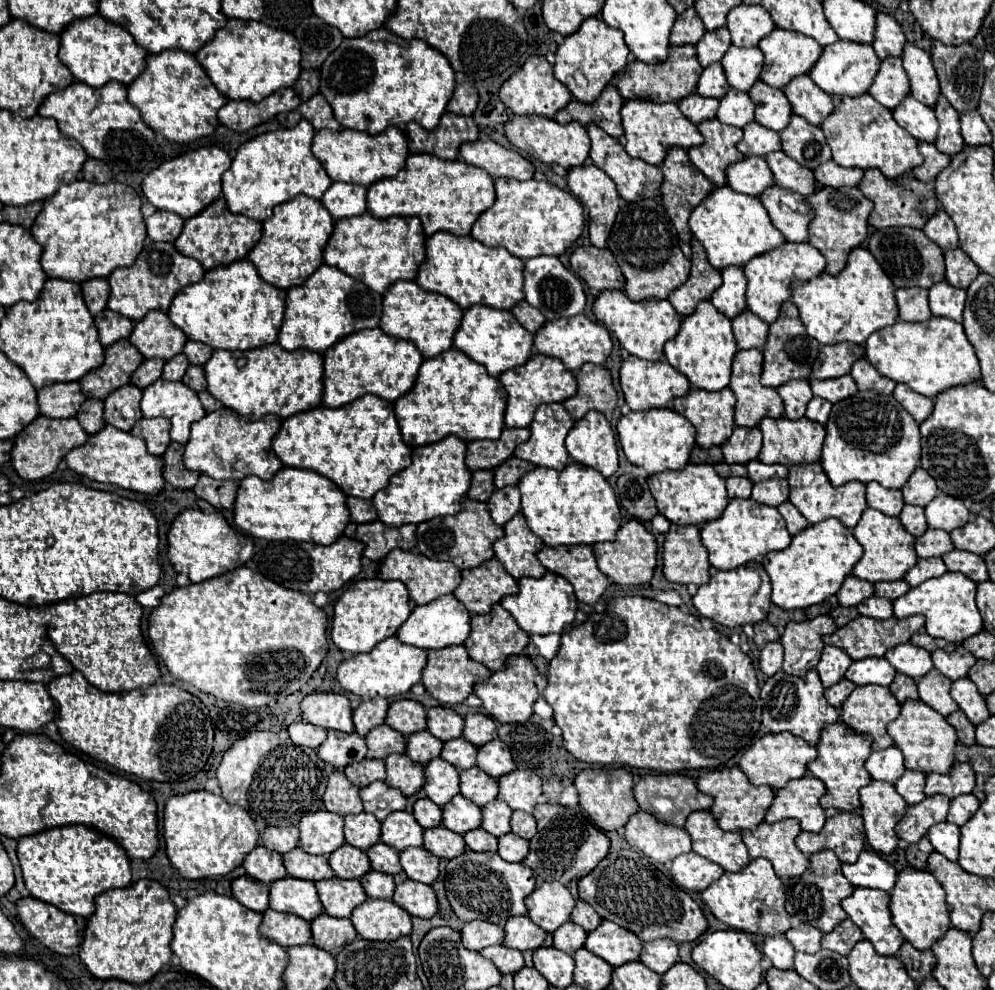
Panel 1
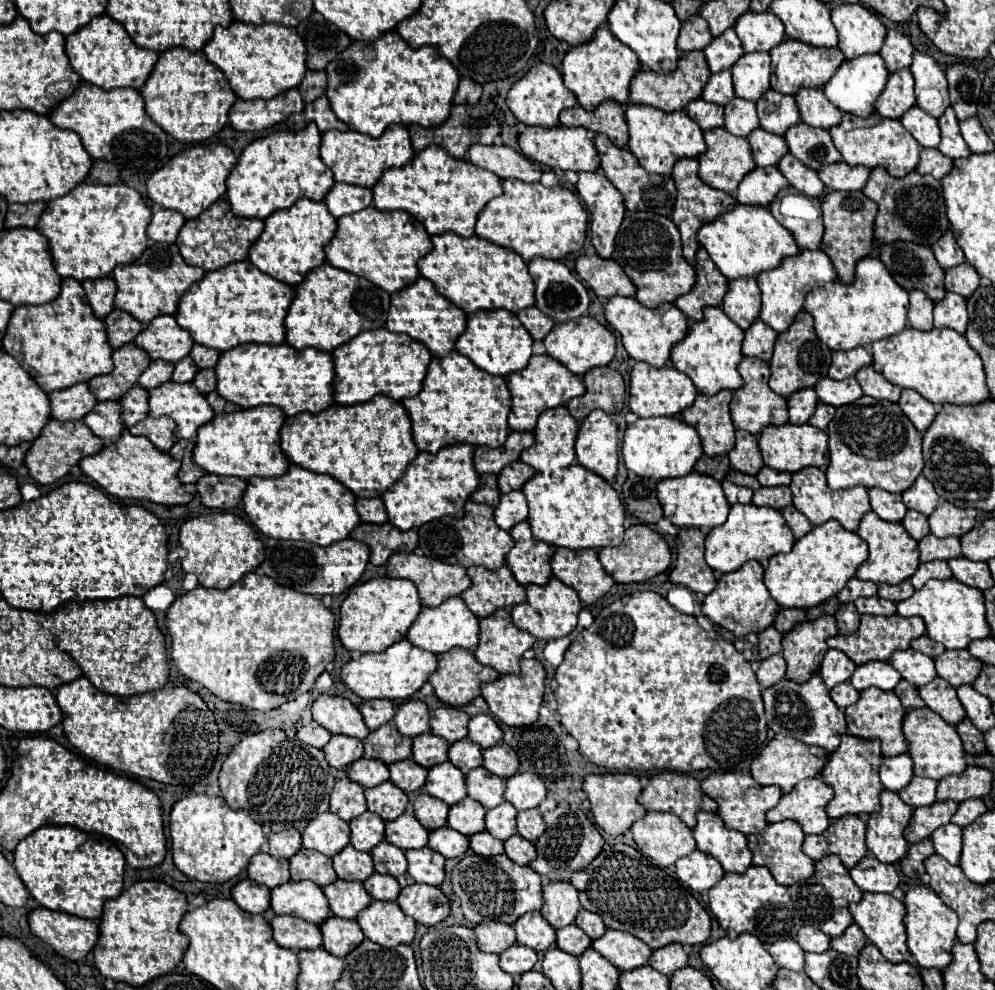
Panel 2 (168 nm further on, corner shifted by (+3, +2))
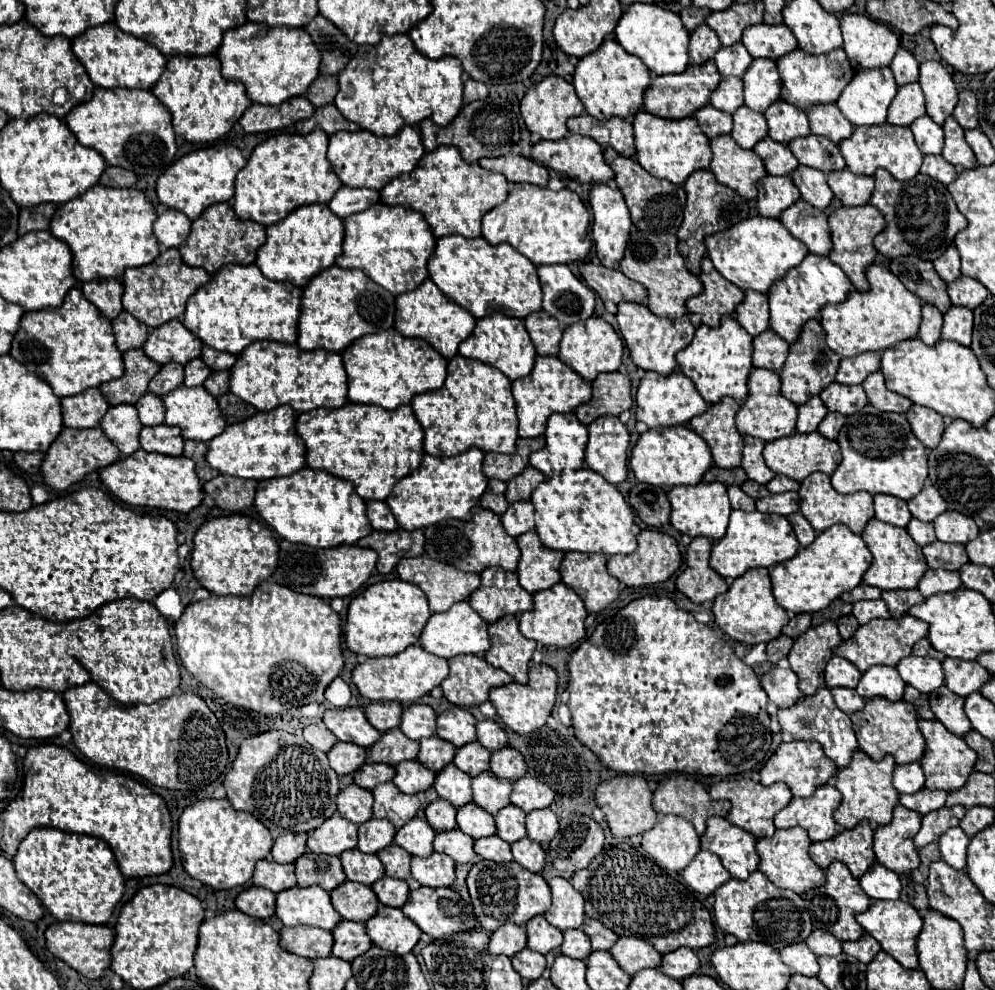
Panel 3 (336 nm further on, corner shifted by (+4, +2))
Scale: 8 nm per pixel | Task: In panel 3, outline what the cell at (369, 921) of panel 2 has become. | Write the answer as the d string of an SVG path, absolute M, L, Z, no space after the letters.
M383 905L373 919L365 921L365 929L377 947L397 955L409 953L421 937L421 929L401 909Z

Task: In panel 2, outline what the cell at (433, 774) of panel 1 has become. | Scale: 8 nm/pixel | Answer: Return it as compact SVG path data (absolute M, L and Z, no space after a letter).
M450 761L440 763L428 771L426 789L432 797L454 805L466 797L466 775Z

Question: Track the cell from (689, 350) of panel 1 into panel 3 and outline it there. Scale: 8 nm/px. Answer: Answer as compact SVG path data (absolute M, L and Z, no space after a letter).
M723 315L717 329L701 325L695 331L693 341L677 353L677 365L683 375L693 379L697 391L707 403L717 403L725 395L743 401L747 397L747 375L753 367L751 339L753 337L737 323L737 319L733 319L731 315Z

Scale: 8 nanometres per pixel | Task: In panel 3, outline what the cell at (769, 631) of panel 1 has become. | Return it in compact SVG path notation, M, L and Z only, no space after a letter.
M779 635L777 639L773 639L773 641L767 645L767 659L769 659L771 663L777 663L779 659L787 657L791 645L793 645L793 639L791 639L791 637Z

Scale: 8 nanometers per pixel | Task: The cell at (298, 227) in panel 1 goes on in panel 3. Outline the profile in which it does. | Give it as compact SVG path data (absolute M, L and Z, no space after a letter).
M303 205L287 215L287 219L267 227L267 241L257 249L255 265L273 281L287 281L305 287L311 277L331 267L341 255L343 221L329 211L327 205Z

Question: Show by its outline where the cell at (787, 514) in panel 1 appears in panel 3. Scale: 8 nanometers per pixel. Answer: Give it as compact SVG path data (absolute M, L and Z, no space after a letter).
M799 511L793 513L793 515L789 515L787 519L789 519L791 527L795 529L795 535L797 535L801 547L807 547L809 543L813 543L813 539L815 539L817 533L815 533L815 529L809 525L809 521L807 521Z

